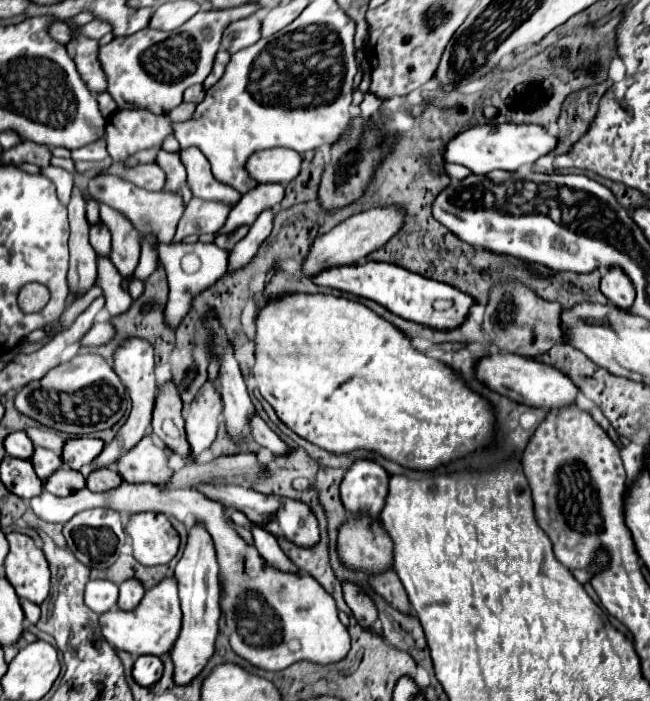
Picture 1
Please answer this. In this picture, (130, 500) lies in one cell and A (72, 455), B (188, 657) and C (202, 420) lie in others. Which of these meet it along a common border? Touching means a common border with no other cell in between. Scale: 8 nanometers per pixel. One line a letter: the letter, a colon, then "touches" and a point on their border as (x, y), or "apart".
A: apart
B: touches (216, 562)
C: apart

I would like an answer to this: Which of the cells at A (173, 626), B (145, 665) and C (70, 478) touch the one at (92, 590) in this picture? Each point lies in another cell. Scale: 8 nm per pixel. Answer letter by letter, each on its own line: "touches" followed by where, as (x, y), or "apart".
A: touches (107, 610)
B: apart
C: apart

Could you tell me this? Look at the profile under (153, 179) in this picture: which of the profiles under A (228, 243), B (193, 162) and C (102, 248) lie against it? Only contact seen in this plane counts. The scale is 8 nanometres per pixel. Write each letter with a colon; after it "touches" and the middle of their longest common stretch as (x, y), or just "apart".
A: apart
B: apart
C: apart

